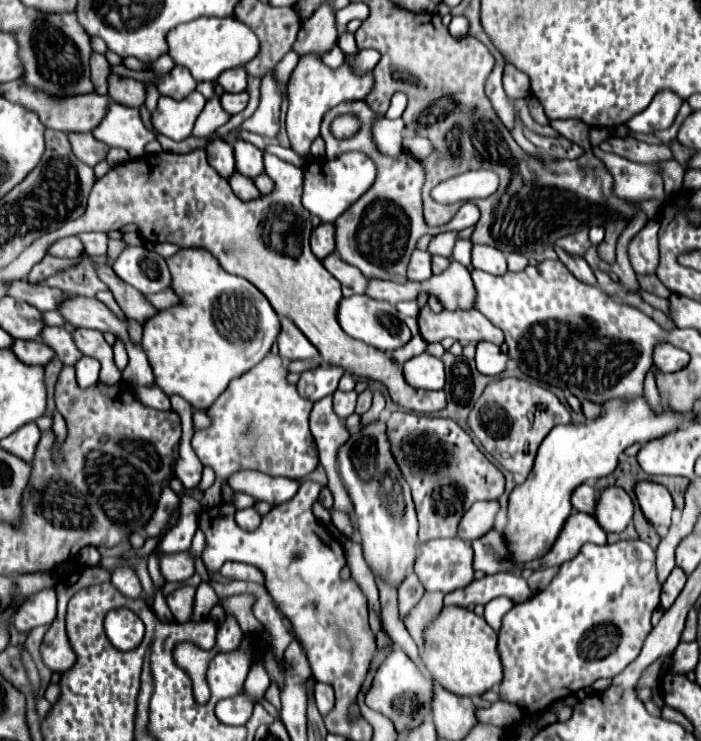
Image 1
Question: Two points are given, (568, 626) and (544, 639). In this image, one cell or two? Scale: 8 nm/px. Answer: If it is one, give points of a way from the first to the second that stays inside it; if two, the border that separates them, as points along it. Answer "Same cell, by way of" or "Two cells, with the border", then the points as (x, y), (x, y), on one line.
Same cell, by way of (546, 635)

